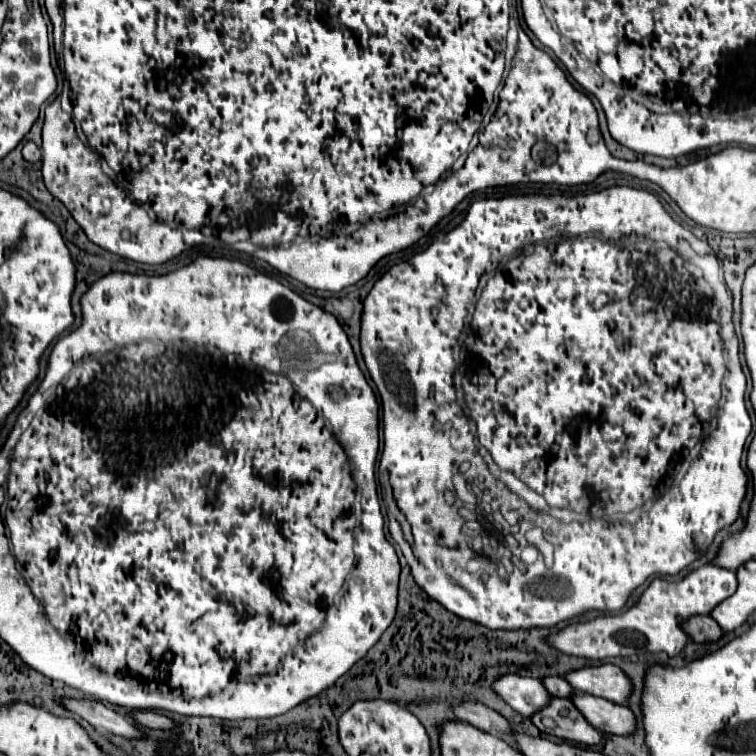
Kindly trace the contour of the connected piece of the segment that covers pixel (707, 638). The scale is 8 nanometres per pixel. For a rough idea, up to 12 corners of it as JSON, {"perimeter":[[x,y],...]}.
{"perimeter":[[692,616],[682,628],[694,642],[716,642],[724,630],[712,616]]}

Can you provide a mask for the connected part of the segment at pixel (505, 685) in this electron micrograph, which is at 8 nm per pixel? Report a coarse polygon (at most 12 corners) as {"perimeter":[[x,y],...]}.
{"perimeter":[[536,678],[496,680],[494,690],[530,718],[552,696]]}

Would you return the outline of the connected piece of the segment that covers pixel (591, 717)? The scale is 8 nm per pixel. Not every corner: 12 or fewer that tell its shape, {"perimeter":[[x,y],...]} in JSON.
{"perimeter":[[576,694],[572,702],[590,724],[610,736],[636,730],[628,706]]}

